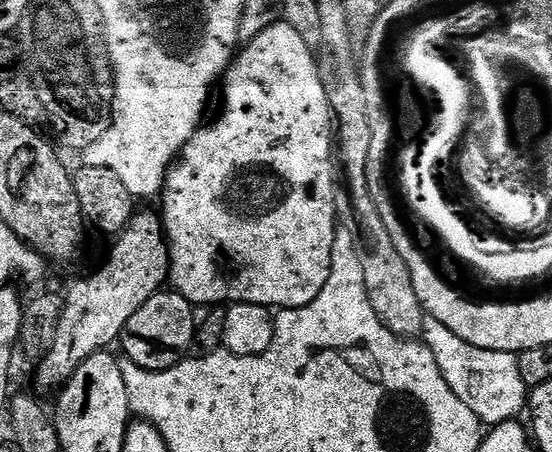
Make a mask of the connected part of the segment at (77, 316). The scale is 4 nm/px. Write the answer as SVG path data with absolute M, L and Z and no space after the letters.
M144 209L141 211L133 212L132 218L130 219L130 223L126 223L126 227L123 231L118 234L115 238L116 241L112 245L112 254L108 257L108 262L105 263L104 266L101 267L97 273L92 273L89 277L84 277L81 281L76 281L67 286L66 292L63 294L64 298L64 306L62 307L62 315L58 319L58 331L56 332L56 338L54 339L54 343L50 347L50 351L46 354L45 357L39 358L37 367L35 366L34 375L36 371L36 385L40 389L53 389L53 391L59 391L67 385L68 380L72 378L74 375L74 371L78 371L78 367L82 367L82 363L86 359L90 359L90 355L94 355L95 353L105 352L109 347L108 345L115 346L117 342L120 340L121 333L124 332L124 328L126 327L126 323L130 323L131 317L135 313L138 312L138 307L142 307L142 303L146 303L146 299L150 299L154 296L155 293L161 292L165 288L166 282L170 277L170 262L168 259L168 239L164 231L164 218L161 216L159 212L156 213L152 209Z

